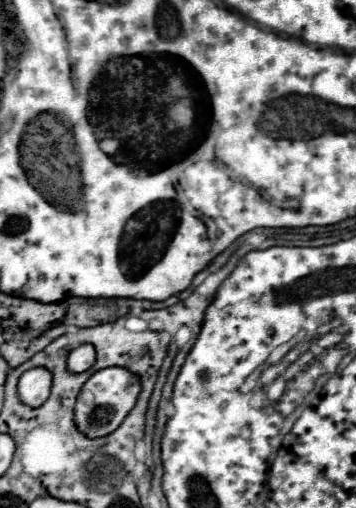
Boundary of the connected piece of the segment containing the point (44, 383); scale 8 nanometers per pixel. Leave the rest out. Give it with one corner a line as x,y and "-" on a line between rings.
31,368
19,378
17,394
19,400
31,408
39,408
47,398
51,390
51,372
43,368

